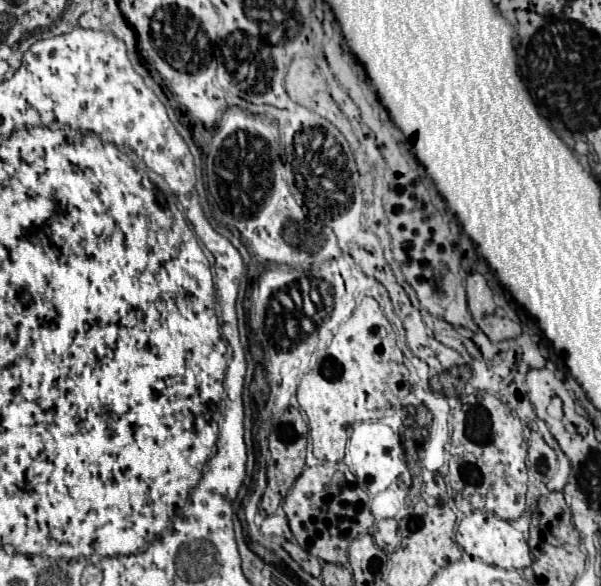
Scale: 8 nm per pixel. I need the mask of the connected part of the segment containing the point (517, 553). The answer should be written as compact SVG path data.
M481 510L471 512L469 516L465 516L459 526L457 526L457 544L473 558L481 558L483 562L495 564L499 568L527 568L533 562L531 550L523 538L523 534L519 530L515 530L509 522L501 520L495 514L487 514Z

